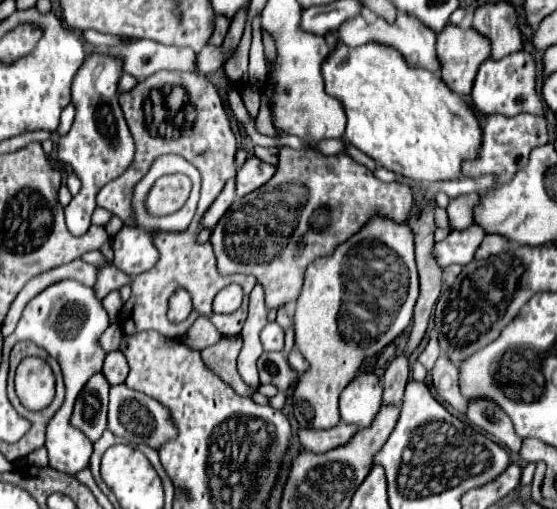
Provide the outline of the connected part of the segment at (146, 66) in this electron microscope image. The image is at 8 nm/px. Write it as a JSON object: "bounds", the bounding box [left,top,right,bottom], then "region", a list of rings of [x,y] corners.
{"bounds":[105,39,195,81],"region":[[[135,39],[127,47],[107,49],[105,53],[121,59],[123,71],[133,75],[137,81],[143,81],[163,69],[195,73],[195,53],[191,49],[167,47],[149,39]]]}

